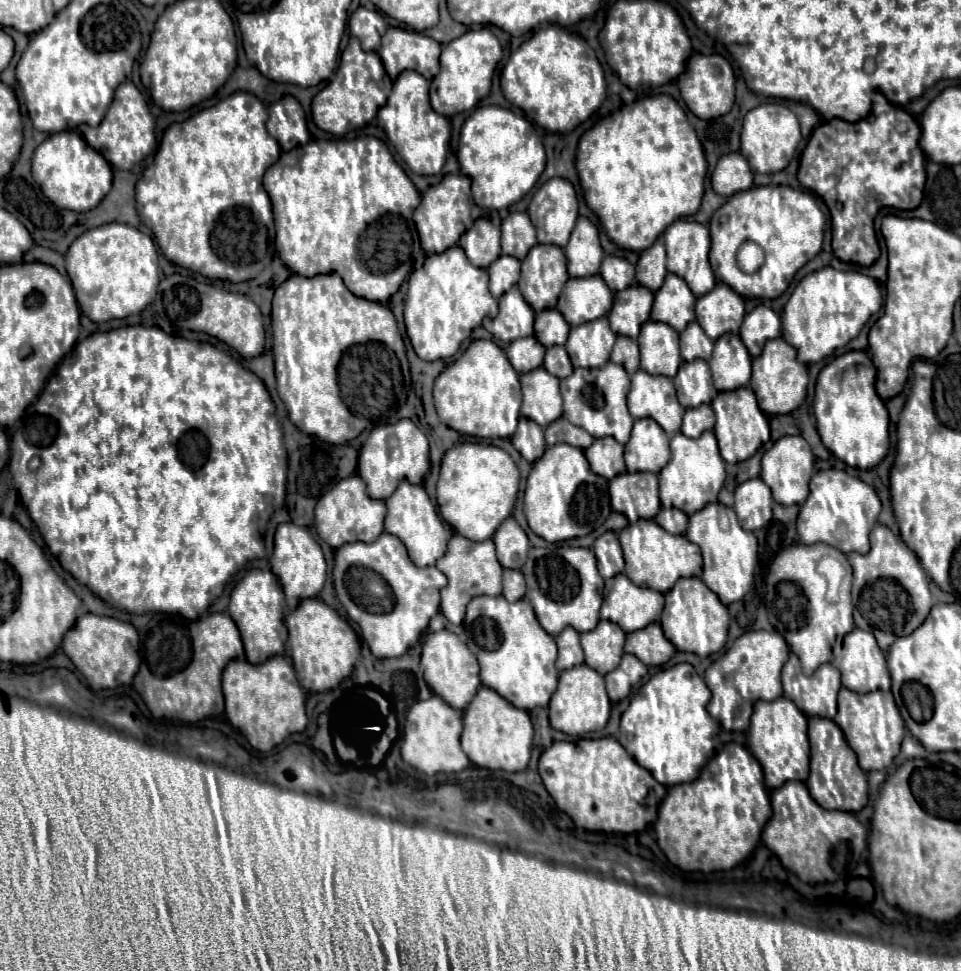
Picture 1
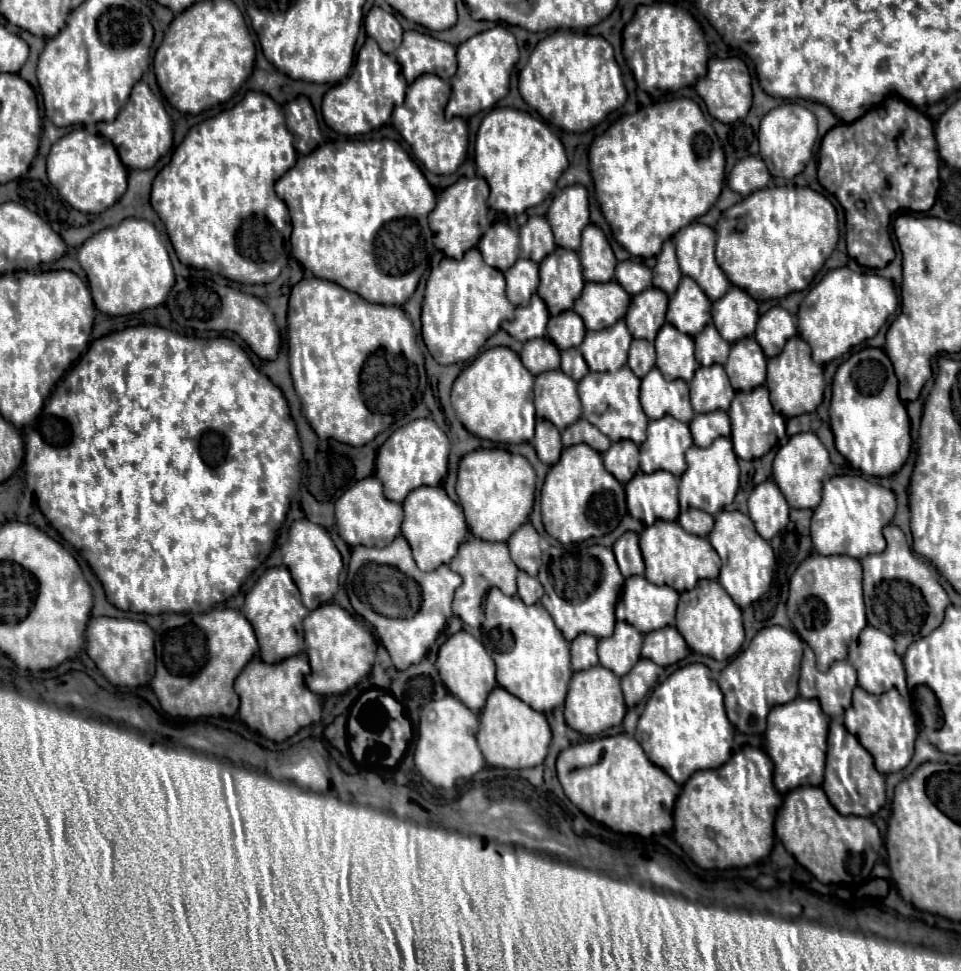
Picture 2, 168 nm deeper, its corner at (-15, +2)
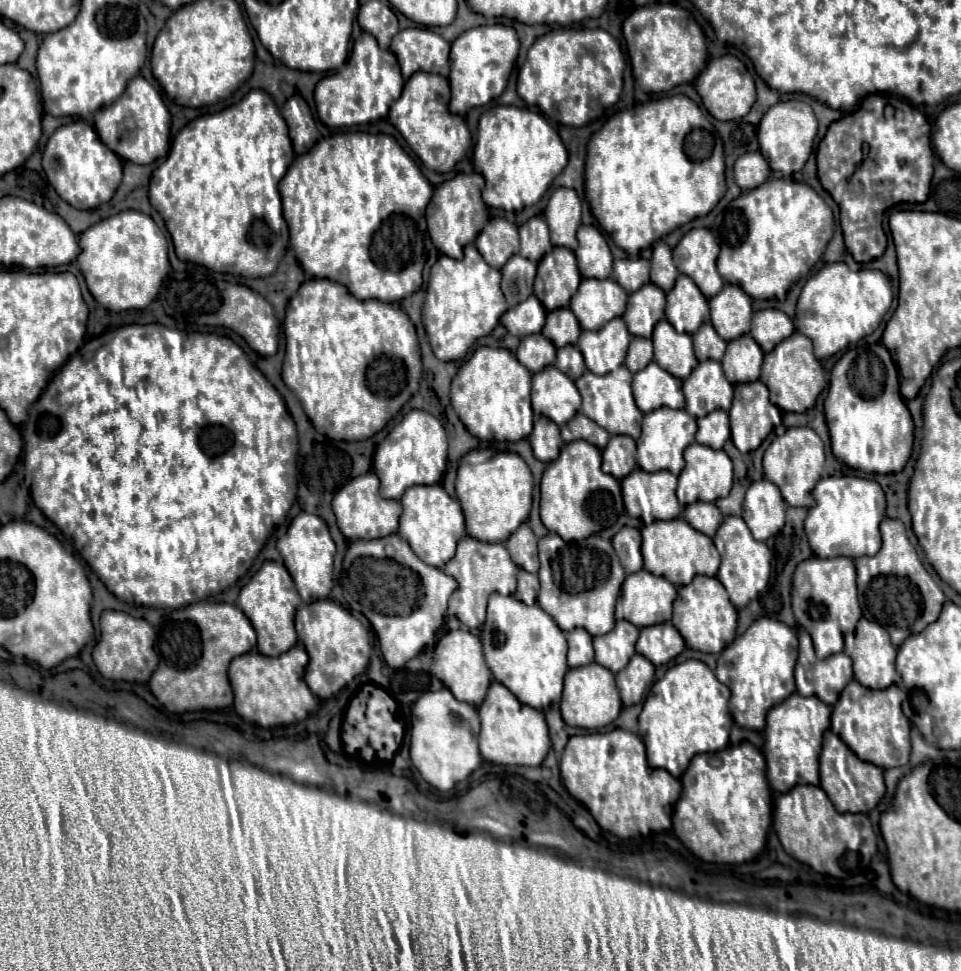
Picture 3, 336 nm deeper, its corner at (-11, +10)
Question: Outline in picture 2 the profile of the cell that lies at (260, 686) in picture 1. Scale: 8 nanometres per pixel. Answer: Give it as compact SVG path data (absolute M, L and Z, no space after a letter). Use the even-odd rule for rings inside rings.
M303 655L289 657L275 665L267 665L261 659L249 661L235 679L235 691L241 699L239 717L247 727L271 741L285 741L301 727L317 723L321 719L321 697L311 693L305 685L305 675L309 671L309 661Z

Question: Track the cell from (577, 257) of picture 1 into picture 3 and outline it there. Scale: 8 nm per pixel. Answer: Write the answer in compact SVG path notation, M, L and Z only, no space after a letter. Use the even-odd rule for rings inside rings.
M581 225L577 237L579 237L579 247L575 249L575 257L581 275L607 279L611 275L613 255L601 231L593 225Z

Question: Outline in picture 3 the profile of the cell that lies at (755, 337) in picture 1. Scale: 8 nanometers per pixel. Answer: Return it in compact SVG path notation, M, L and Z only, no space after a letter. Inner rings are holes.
M761 309L751 323L751 337L759 341L763 353L769 353L779 341L787 339L795 331L793 321L779 309Z

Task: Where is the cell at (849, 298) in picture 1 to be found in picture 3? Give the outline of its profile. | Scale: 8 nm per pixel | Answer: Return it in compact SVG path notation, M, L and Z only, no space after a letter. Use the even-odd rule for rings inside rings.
M827 263L805 283L799 295L795 329L813 341L817 359L827 359L873 333L883 321L883 315L889 311L891 301L893 291L885 273L875 269L851 271L847 263Z

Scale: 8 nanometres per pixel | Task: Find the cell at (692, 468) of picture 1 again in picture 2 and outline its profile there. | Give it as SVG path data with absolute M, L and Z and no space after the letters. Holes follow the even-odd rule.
M719 437L709 447L691 447L687 451L687 471L679 479L679 503L681 507L703 509L711 515L731 505L739 489L739 465L729 439Z

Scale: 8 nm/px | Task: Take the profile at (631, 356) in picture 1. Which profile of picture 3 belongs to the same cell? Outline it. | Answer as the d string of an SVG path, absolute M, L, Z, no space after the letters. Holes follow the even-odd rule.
M633 337L625 357L625 367L637 373L639 369L645 369L647 363L651 361L653 361L653 341L645 337Z

